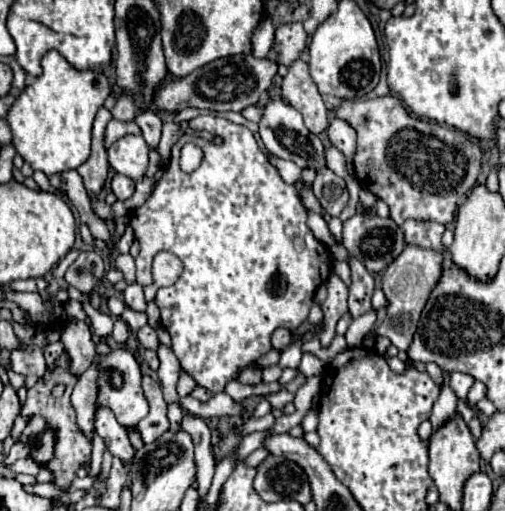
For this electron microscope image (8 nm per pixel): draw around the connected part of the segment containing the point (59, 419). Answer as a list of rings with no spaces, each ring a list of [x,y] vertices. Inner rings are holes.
[[[63,352],[59,360],[53,364],[53,368],[47,368],[47,372],[35,382],[35,386],[29,388],[27,400],[21,404],[21,416],[25,420],[31,420],[33,416],[43,416],[47,422],[47,430],[55,432],[55,452],[53,452],[53,458],[45,466],[53,472],[55,476],[53,482],[59,488],[71,486],[71,482],[77,478],[77,470],[81,468],[81,464],[87,464],[91,460],[91,448],[93,448],[93,442],[79,430],[77,414],[75,414],[75,408],[71,406],[71,392],[75,384],[77,384],[77,376],[69,370],[69,354]],[[57,382],[65,384],[65,394],[61,396],[61,400],[55,400],[51,396],[51,390]]]

